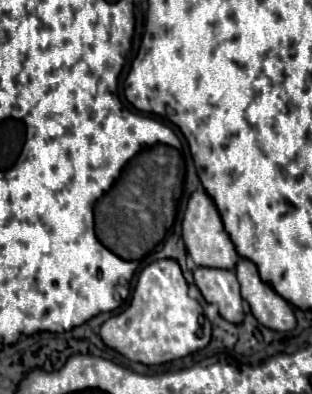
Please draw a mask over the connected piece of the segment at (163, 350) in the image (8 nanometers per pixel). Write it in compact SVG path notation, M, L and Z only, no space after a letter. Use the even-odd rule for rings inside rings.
M158 260L148 264L138 276L130 306L102 324L102 342L128 360L148 366L178 360L206 347L212 337L211 325L200 325L198 318L204 310L190 298L188 291L189 285L176 260ZM201 330L203 333L199 334Z

